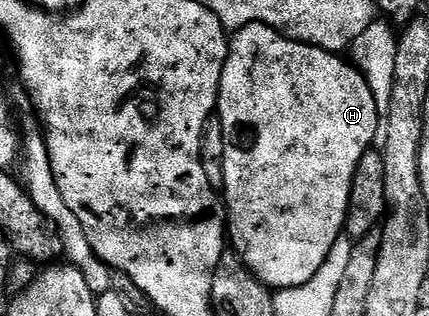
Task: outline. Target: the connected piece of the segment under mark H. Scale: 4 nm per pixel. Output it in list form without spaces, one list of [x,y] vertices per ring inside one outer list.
[[[248,24],[236,29],[229,42],[229,57],[223,66],[221,92],[217,96],[215,109],[216,119],[221,119],[221,180],[225,183],[223,203],[227,209],[227,236],[251,274],[255,274],[255,278],[259,278],[259,282],[263,282],[271,290],[294,288],[303,286],[303,282],[311,282],[319,266],[323,266],[327,254],[331,254],[331,246],[335,246],[335,242],[343,235],[345,220],[349,217],[351,186],[355,170],[359,166],[359,158],[363,158],[363,154],[370,151],[372,138],[379,126],[379,114],[371,86],[356,65],[348,59],[345,61],[345,58],[335,52],[289,40],[266,24]]]

